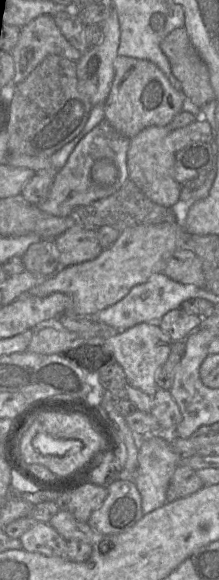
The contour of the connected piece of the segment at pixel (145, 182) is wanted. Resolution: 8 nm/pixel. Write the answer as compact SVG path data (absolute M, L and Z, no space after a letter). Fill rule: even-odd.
M150 126L134 136L127 150L126 165L128 179L152 202L171 208L179 198L181 185L173 178L175 153L164 147L164 139L169 127Z

